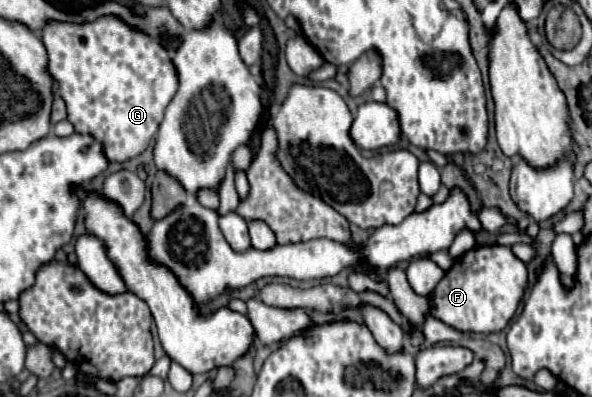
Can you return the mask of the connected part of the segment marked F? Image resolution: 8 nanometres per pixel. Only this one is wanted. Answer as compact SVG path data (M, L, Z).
M475 247L455 261L455 265L445 273L445 277L431 293L429 301L433 307L433 315L453 329L497 333L515 315L517 305L527 289L527 283L527 265L517 259L509 247Z

